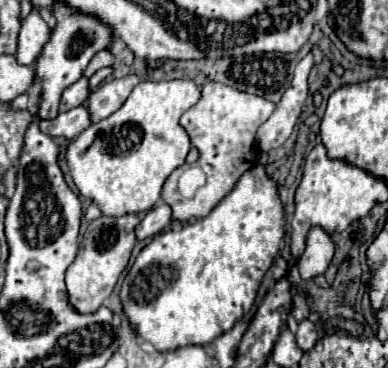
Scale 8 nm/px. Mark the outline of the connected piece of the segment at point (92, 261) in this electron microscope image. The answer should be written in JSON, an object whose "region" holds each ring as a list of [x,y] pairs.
{"region":[[[131,213],[131,215],[121,215],[121,217],[101,215],[99,219],[89,223],[89,227],[81,239],[79,253],[77,253],[75,261],[69,265],[67,275],[65,275],[69,303],[77,313],[81,313],[81,315],[95,313],[103,305],[103,301],[111,295],[111,291],[113,291],[119,275],[127,267],[131,251],[137,243],[135,227],[139,221],[141,219],[135,213]]]}

